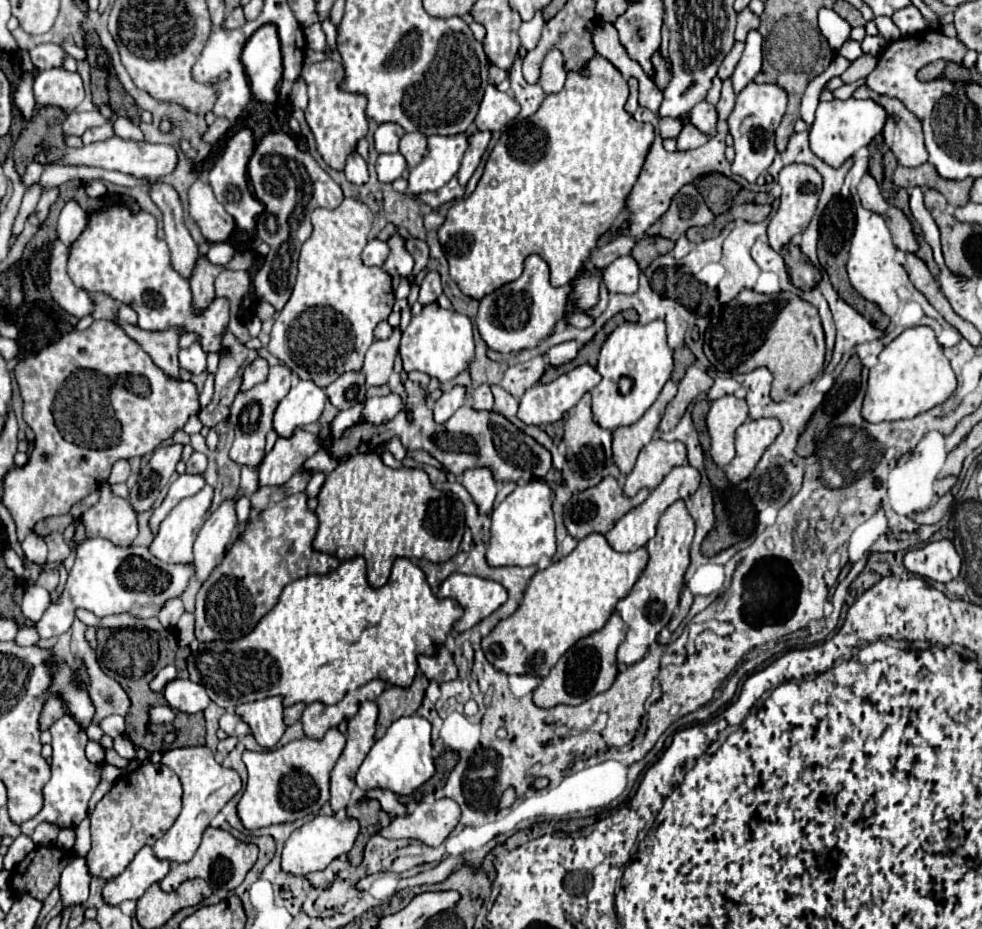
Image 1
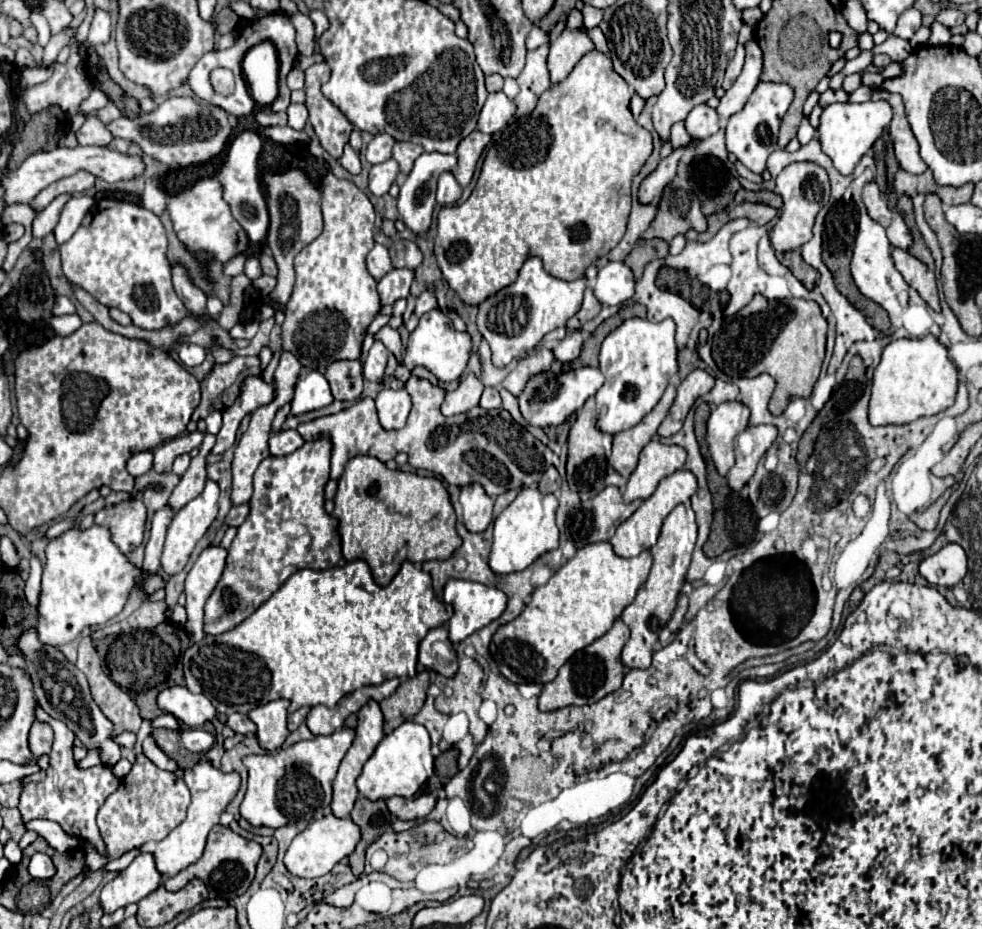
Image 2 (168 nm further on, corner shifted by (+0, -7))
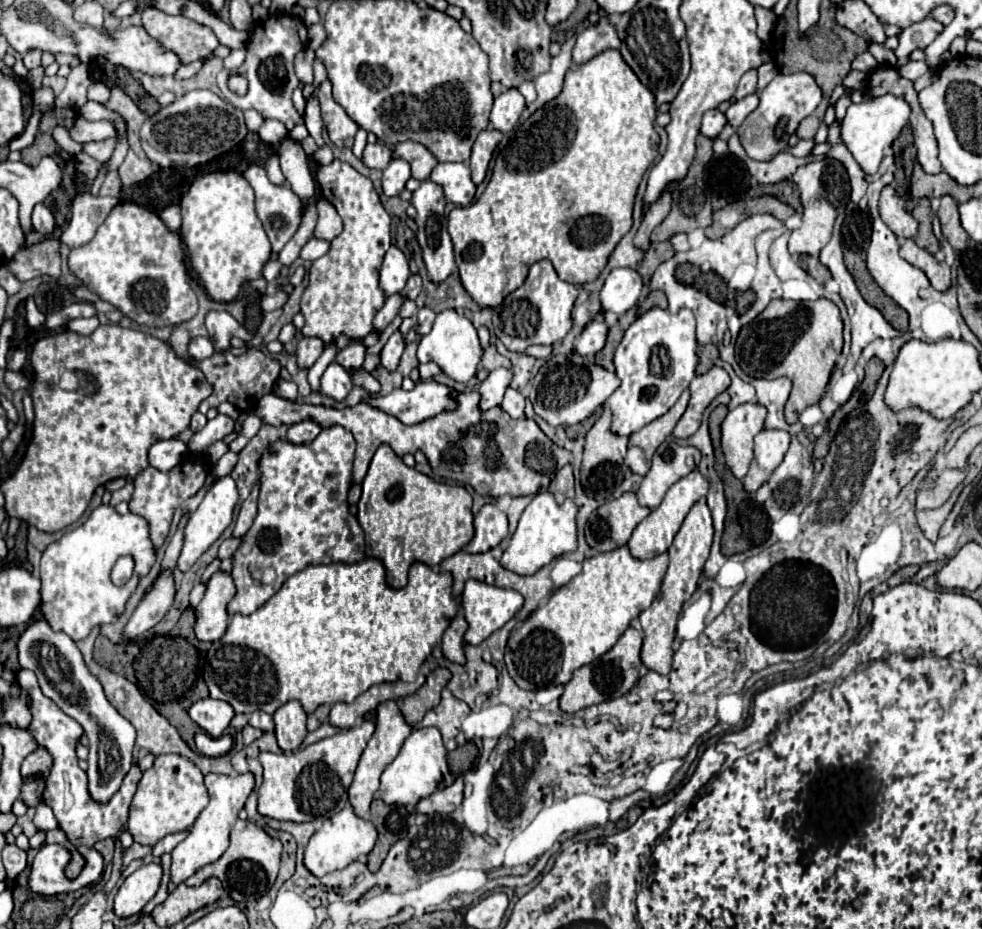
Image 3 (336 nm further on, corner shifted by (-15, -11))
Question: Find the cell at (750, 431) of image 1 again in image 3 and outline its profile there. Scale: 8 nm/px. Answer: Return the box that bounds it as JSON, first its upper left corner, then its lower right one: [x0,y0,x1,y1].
[744,430,790,494]

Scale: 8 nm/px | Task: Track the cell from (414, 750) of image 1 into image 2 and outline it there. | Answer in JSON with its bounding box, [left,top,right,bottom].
[357,720,435,800]

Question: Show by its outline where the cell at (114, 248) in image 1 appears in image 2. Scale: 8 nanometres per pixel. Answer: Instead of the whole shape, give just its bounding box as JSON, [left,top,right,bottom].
[61,198,187,330]

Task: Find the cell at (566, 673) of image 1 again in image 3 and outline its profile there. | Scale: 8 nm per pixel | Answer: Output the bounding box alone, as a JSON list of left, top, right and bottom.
[560,628,644,714]

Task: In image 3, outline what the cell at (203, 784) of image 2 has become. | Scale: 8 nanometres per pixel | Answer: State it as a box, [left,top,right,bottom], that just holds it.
[172,772,254,884]

